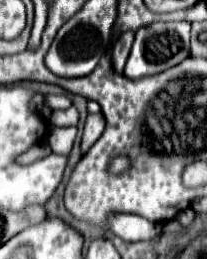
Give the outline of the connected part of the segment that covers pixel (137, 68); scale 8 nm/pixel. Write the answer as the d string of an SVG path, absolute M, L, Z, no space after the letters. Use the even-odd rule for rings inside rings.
M159 21L141 27L135 33L135 43L125 65L125 75L129 79L139 79L179 65L185 57L189 57L189 29L191 25L187 21L167 21L167 23Z

